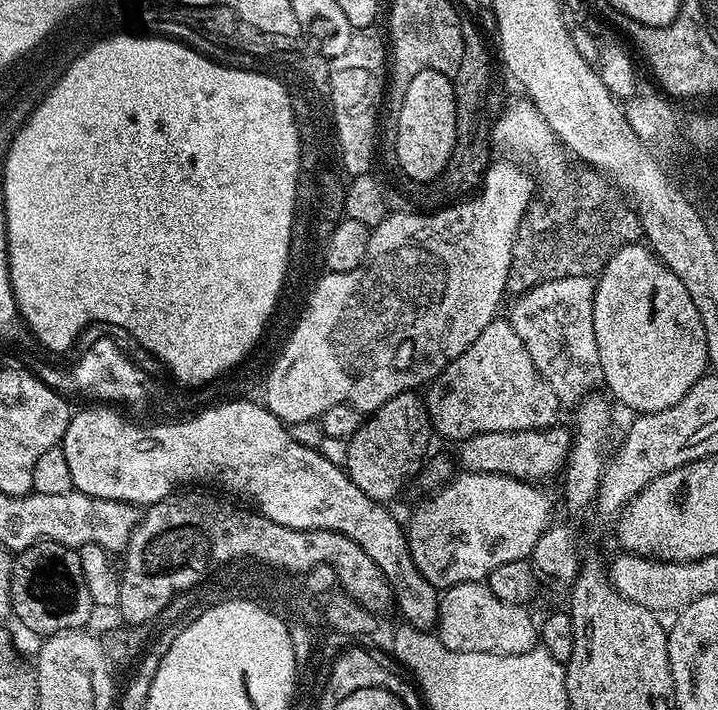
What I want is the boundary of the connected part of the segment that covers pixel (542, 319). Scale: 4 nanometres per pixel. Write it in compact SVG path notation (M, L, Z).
M591 276L548 280L520 296L510 315L534 366L564 406L581 403L602 380L598 342L594 338L595 293L596 280Z

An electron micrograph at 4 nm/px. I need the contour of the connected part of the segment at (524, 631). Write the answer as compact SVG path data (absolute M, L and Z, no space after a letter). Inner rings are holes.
M471 580L455 584L440 597L438 639L452 652L513 656L533 651L538 644L538 624L524 608L527 607L523 603L495 596L487 583Z

